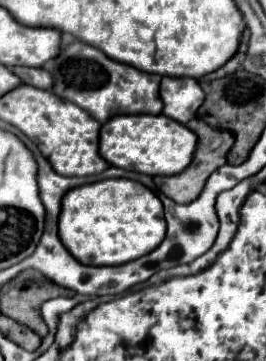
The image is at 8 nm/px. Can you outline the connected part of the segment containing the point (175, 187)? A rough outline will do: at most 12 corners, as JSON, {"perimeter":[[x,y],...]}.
{"perimeter":[[203,119],[187,127],[197,149],[183,173],[155,177],[157,189],[175,203],[199,197],[207,177],[227,163],[229,131]]}

